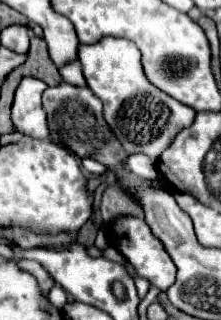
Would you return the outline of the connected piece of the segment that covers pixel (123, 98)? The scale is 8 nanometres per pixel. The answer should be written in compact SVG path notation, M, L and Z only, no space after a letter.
M105 37L95 45L79 45L79 61L83 65L87 87L103 101L103 119L113 129L115 137L119 137L119 143L129 155L145 153L157 161L159 153L171 145L177 133L193 123L195 111L191 107L175 101L145 79L141 53L135 43Z

